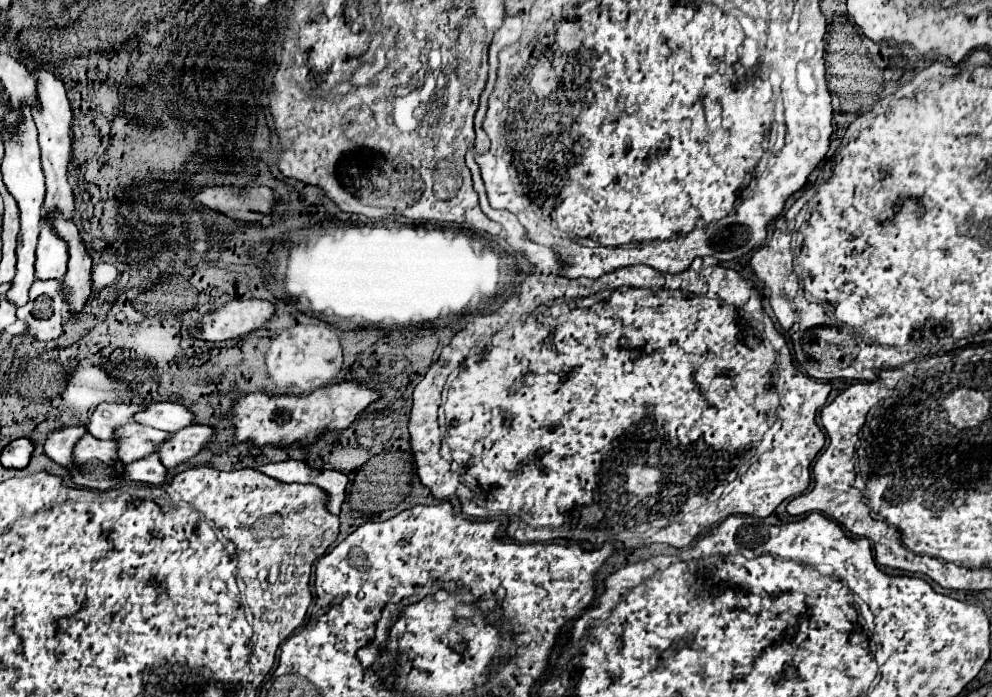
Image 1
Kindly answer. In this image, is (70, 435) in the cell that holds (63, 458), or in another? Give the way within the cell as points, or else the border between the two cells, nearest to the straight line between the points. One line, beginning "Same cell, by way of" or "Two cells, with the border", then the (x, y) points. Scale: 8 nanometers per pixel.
Same cell, by way of (63, 447)

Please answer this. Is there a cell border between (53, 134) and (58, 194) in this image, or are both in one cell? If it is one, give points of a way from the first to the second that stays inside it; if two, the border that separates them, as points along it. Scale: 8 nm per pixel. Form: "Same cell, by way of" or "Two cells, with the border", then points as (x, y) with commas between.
Same cell, by way of (60, 192)

